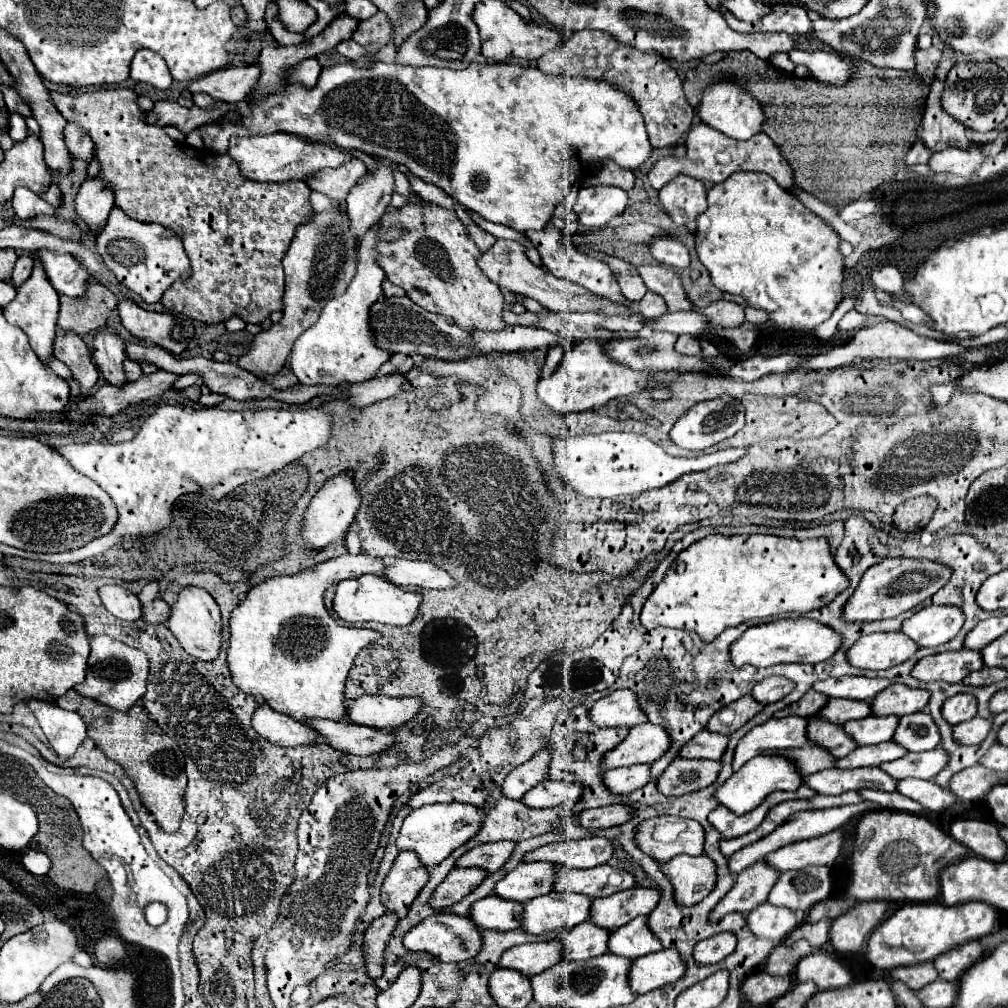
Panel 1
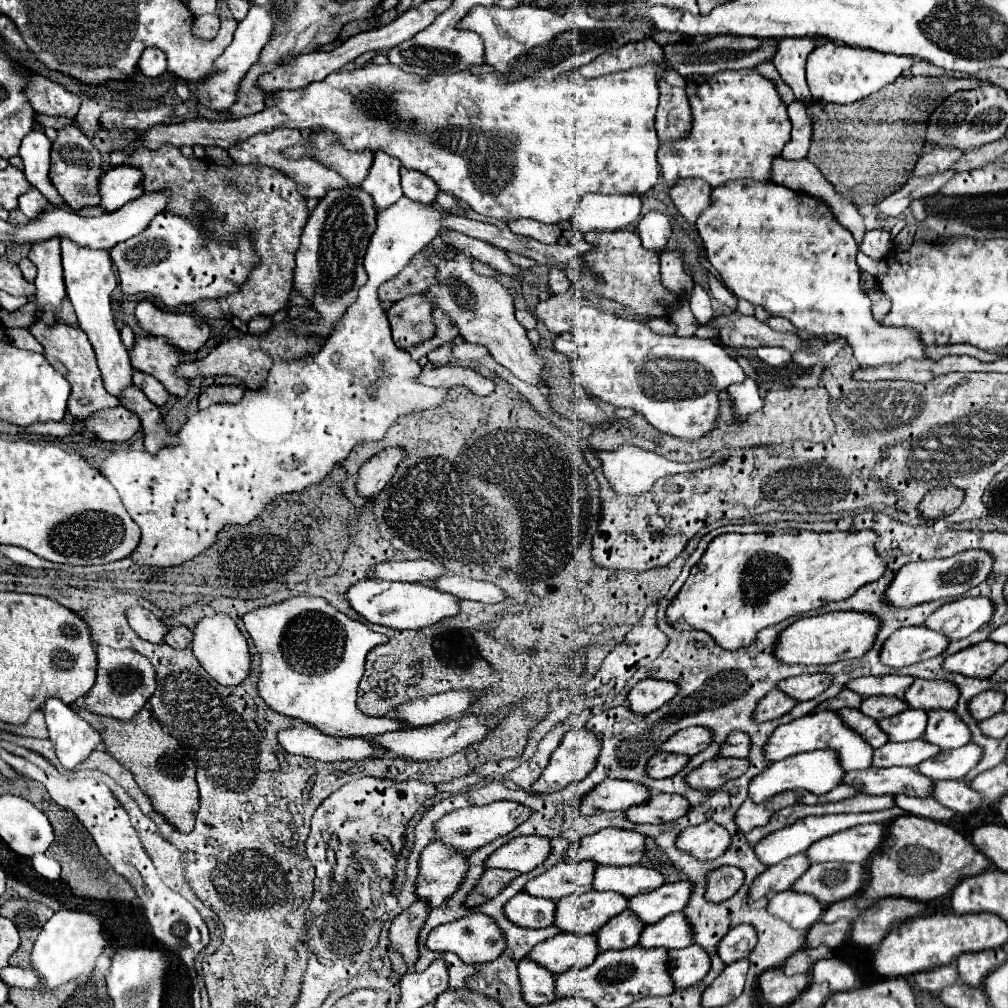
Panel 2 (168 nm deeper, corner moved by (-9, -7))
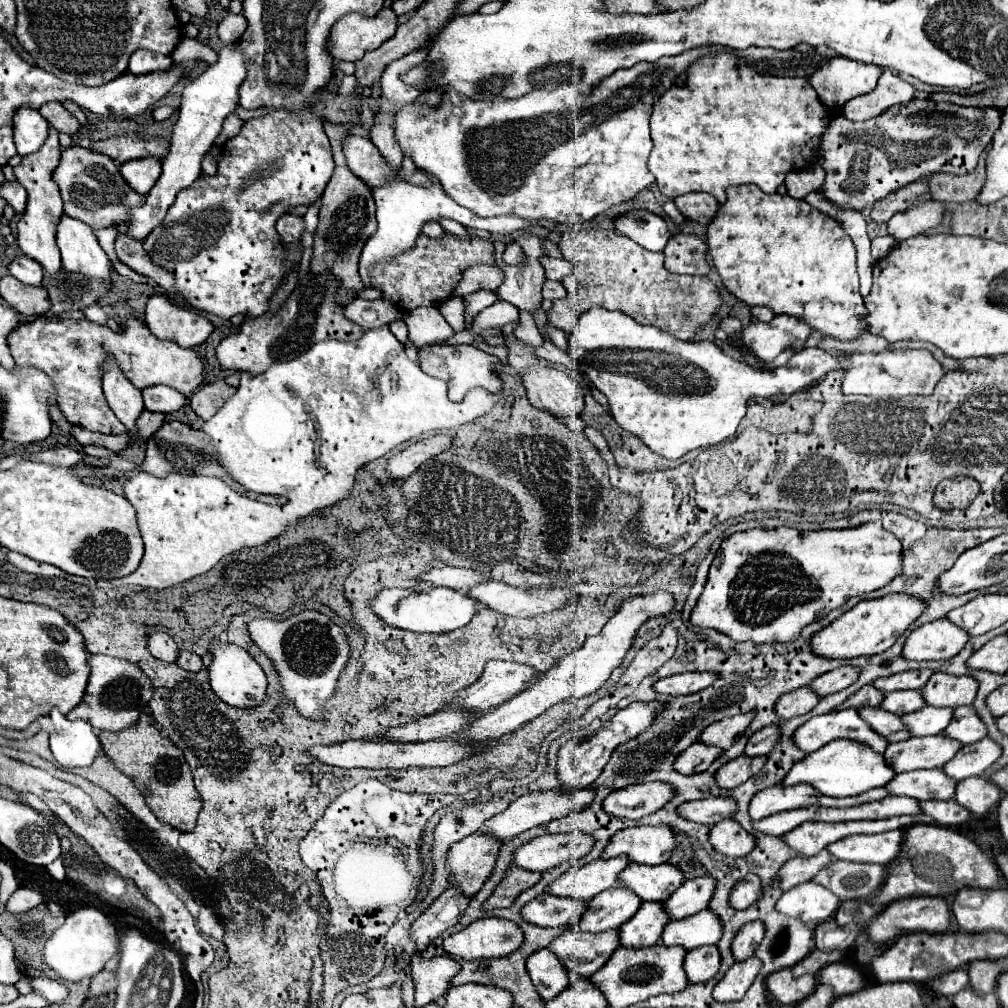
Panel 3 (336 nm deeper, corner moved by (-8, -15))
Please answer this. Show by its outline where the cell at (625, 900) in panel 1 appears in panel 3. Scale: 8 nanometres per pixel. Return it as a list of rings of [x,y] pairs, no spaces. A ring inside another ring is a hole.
[[[700,876],[686,880],[666,902],[666,910],[672,920],[680,920],[686,916],[692,916],[700,910],[708,908],[708,902],[712,900],[716,890],[716,878],[712,876]]]

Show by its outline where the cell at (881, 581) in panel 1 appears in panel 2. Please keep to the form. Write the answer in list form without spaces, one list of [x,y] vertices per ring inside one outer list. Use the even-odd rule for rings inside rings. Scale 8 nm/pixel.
[[[973,550],[973,552],[961,552],[957,556],[945,558],[945,560],[917,560],[901,566],[901,570],[893,576],[889,586],[885,588],[881,600],[885,604],[891,604],[895,608],[913,608],[925,602],[933,600],[947,600],[965,594],[969,588],[981,584],[989,572],[991,572],[993,558],[987,552]]]

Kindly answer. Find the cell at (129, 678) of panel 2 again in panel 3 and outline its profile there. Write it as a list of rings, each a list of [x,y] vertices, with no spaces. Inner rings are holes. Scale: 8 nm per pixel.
[[[102,654],[90,656],[88,666],[90,666],[90,678],[88,678],[84,698],[76,708],[72,708],[66,714],[66,718],[68,720],[78,720],[78,718],[86,720],[96,730],[124,730],[132,726],[138,720],[142,708],[152,698],[150,678],[136,664],[128,660],[112,658],[112,656],[102,656]]]

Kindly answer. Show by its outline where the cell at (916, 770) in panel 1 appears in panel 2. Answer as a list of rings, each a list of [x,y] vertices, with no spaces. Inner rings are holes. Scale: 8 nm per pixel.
[[[965,744],[957,750],[939,752],[937,756],[921,762],[917,770],[931,780],[961,780],[981,758],[977,744]]]

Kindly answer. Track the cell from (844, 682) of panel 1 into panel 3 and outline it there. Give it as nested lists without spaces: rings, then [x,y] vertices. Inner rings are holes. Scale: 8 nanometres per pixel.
[[[930,668],[906,670],[906,672],[900,672],[900,674],[888,676],[888,678],[878,678],[874,682],[874,686],[884,690],[886,694],[894,692],[894,690],[922,690],[932,674],[934,674],[934,670],[930,670]]]

